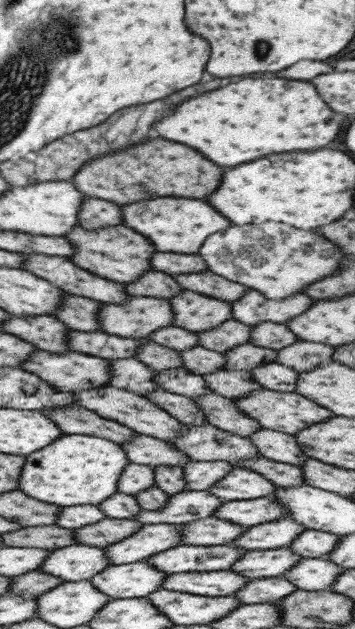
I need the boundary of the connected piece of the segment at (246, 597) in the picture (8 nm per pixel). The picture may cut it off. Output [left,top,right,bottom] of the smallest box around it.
[235,576,296,604]

